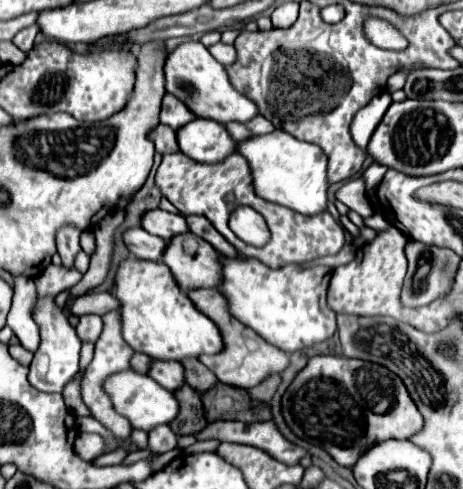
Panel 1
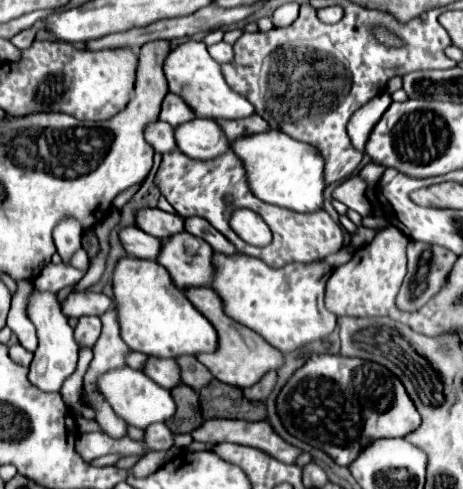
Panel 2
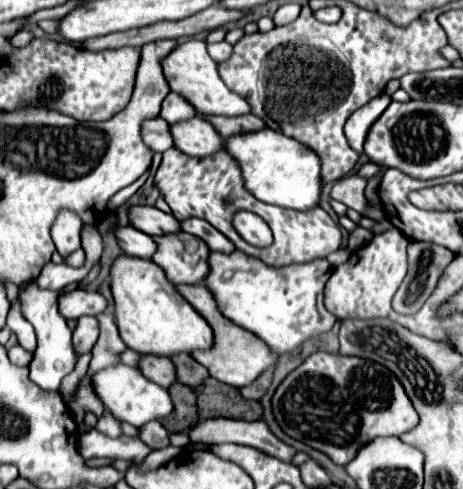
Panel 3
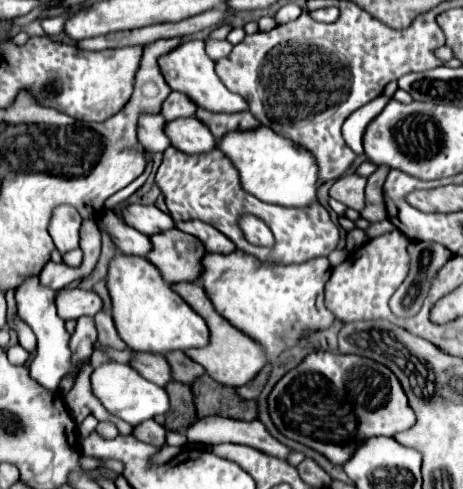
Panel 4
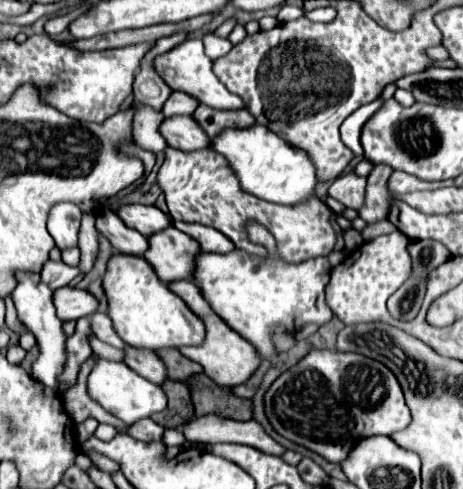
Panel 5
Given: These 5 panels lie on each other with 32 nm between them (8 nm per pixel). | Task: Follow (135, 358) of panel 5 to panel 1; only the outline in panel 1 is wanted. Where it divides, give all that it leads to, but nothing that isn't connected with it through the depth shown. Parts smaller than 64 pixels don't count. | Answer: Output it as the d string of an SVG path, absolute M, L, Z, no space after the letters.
M152 360L152 368L150 368L148 376L154 378L164 388L168 388L170 392L184 386L184 366L174 360L168 360L168 362Z

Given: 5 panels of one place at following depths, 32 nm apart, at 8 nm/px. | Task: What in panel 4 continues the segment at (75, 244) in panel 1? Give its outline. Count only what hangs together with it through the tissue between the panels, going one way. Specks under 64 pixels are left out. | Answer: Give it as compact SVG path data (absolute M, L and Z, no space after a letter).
M58 206L54 210L48 232L50 232L50 236L52 236L52 240L54 240L60 254L66 254L66 252L78 248L80 224L82 224L82 218L74 208Z

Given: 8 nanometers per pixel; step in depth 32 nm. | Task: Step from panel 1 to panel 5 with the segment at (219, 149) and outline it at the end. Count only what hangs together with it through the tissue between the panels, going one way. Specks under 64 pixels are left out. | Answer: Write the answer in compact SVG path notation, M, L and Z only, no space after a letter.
M192 116L166 118L160 126L160 132L166 138L168 146L184 150L184 152L206 150L212 146L212 138Z

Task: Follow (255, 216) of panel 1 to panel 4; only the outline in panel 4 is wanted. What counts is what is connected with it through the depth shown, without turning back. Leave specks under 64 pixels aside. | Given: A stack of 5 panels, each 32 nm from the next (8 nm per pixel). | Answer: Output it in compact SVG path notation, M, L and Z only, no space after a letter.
M242 214L238 218L238 226L248 242L252 242L256 246L272 246L272 242L274 242L272 232L260 218L256 218L252 214Z

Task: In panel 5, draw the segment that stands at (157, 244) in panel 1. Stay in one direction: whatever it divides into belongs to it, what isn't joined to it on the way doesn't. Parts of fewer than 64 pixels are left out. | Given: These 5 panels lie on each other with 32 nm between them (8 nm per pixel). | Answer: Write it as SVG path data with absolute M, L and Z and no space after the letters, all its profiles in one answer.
M102 210L96 218L96 228L102 232L110 244L122 254L142 256L148 250L148 238L138 230L128 228L112 210Z

